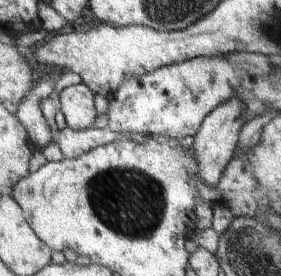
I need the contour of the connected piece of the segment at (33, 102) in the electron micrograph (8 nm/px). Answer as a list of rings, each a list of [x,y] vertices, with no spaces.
[[[52,80],[37,81],[36,86],[32,88],[30,96],[24,98],[24,102],[18,108],[18,120],[24,124],[24,128],[31,136],[31,142],[35,149],[41,150],[54,140],[54,132],[48,124],[48,120],[42,114],[42,100],[44,100],[52,91]]]

